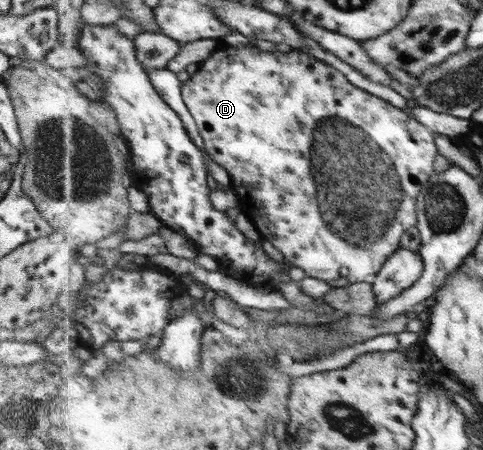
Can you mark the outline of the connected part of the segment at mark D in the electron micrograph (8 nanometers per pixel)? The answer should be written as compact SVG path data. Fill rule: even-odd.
M220 42L203 62L197 64L195 73L181 82L181 96L195 117L199 133L205 140L206 152L231 175L231 188L236 191L242 212L254 221L262 236L282 253L285 264L299 267L306 276L324 280L332 287L375 282L387 259L401 248L403 234L417 224L417 198L434 173L435 158L440 154L431 130L387 100L353 86L337 68L297 49L289 53L271 52Z

